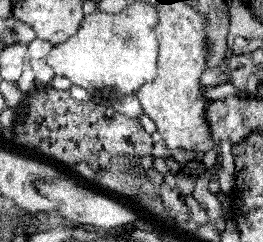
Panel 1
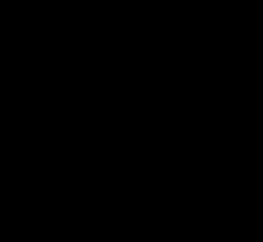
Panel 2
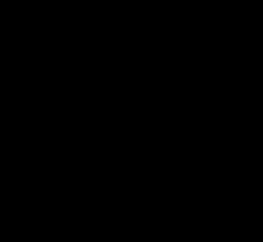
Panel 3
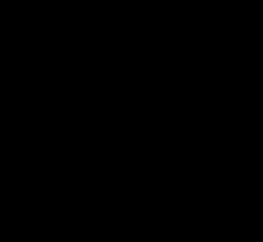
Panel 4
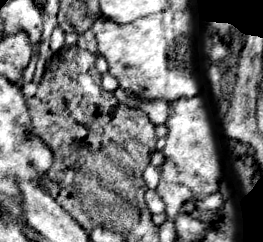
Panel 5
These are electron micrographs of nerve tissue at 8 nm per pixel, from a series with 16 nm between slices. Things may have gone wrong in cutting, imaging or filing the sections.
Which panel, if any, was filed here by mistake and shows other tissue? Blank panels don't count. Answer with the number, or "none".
none

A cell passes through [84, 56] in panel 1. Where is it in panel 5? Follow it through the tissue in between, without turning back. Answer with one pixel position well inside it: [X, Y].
[171, 57]

